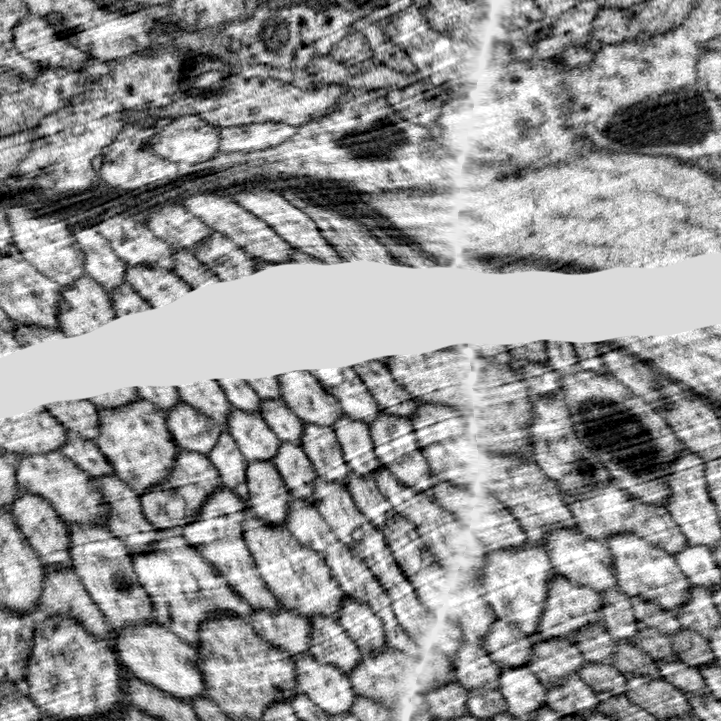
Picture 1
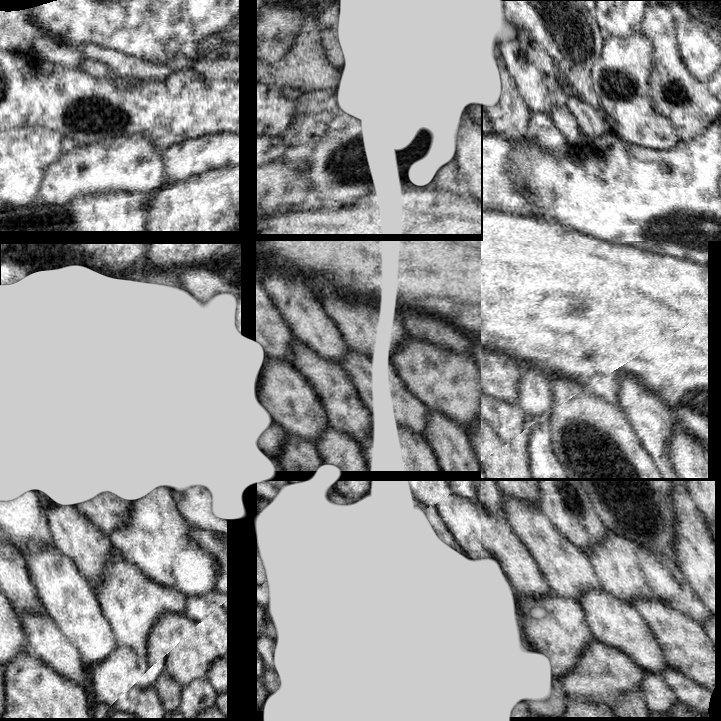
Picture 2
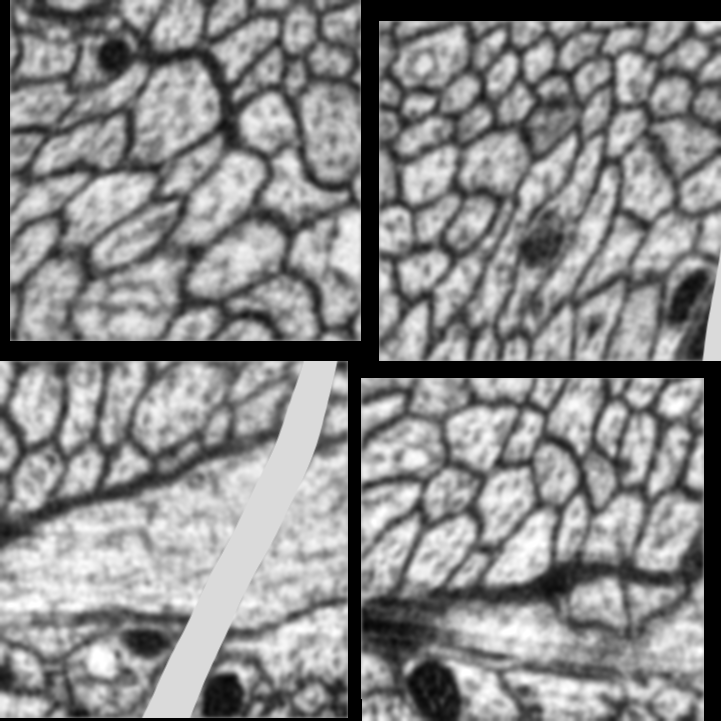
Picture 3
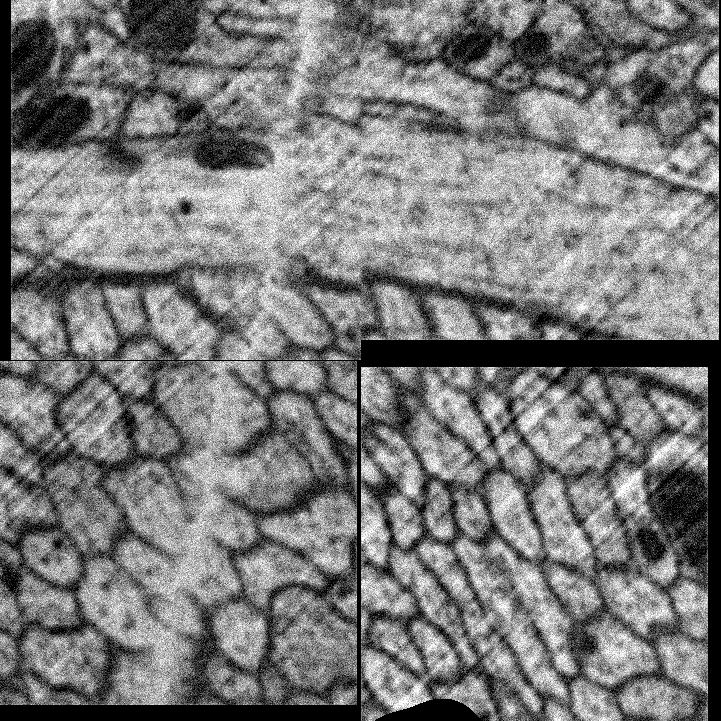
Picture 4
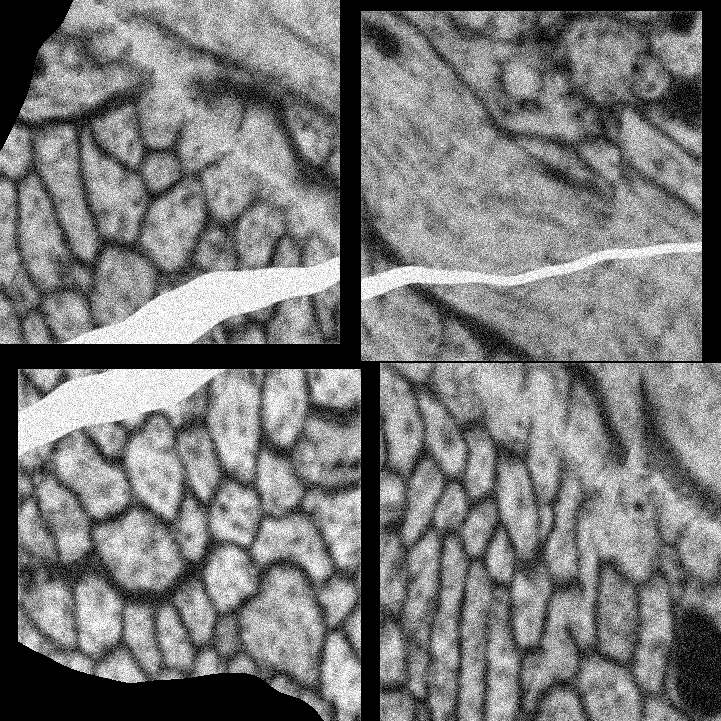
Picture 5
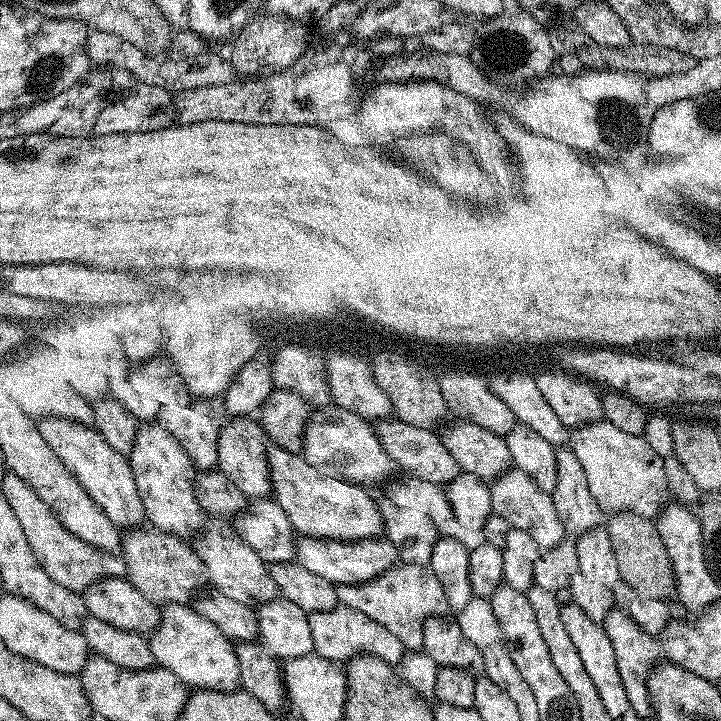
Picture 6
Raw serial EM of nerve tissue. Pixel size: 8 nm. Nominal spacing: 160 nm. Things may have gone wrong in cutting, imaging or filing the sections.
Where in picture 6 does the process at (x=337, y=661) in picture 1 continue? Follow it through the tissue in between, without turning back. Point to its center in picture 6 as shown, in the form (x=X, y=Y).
(x=452, y=687)

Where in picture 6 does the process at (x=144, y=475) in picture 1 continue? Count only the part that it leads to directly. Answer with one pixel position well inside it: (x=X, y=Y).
(x=327, y=508)

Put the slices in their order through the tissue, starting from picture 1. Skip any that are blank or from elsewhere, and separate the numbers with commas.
1, 2, 3, 4, 5, 6

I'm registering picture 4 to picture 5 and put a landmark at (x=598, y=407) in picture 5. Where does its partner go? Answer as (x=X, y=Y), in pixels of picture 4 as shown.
(x=529, y=315)

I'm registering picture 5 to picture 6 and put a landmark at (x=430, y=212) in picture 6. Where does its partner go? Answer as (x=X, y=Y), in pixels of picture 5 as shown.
(x=552, y=206)

